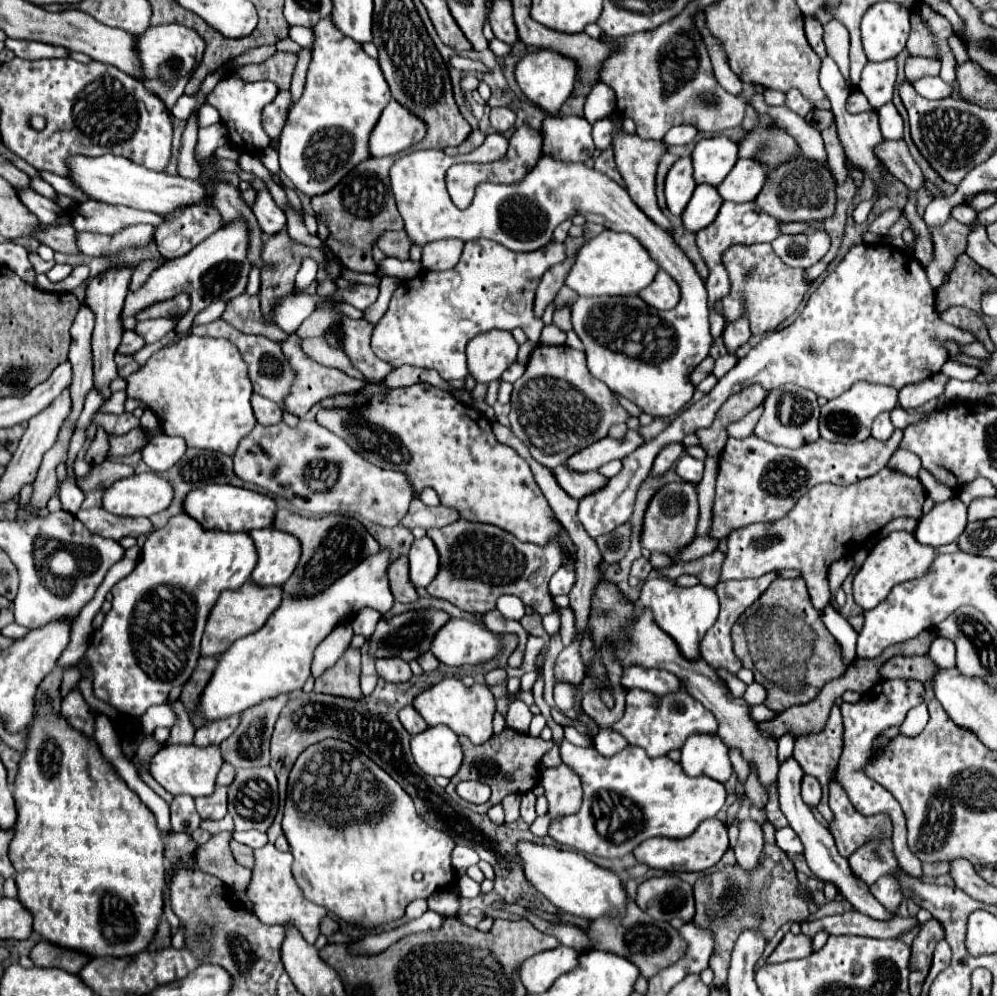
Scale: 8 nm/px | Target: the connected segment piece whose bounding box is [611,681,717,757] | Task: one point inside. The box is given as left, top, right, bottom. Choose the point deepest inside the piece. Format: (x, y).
(658, 723)

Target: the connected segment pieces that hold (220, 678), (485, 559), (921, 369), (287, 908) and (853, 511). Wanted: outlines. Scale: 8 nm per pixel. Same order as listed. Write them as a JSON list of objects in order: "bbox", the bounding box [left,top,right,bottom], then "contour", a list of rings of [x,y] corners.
[{"bbox":[199,549,395,721],"contour":[[[379,549],[379,553],[363,559],[355,569],[339,577],[333,585],[329,585],[317,595],[311,597],[285,595],[281,605],[273,611],[273,615],[257,633],[237,639],[219,657],[219,665],[201,695],[199,713],[203,713],[207,721],[225,719],[229,715],[255,707],[271,697],[301,689],[307,677],[311,675],[309,667],[315,647],[337,625],[351,621],[365,607],[371,607],[381,615],[389,613],[395,601],[387,579],[389,565],[391,565],[389,549]]]},{"bbox":[427,519,563,615],"contour":[[[457,519],[455,523],[441,529],[429,529],[427,535],[433,539],[441,555],[439,575],[435,581],[431,581],[431,585],[427,585],[427,593],[431,597],[445,599],[469,613],[487,613],[495,609],[495,601],[501,595],[515,595],[541,615],[553,611],[547,583],[551,575],[563,565],[561,547],[555,539],[545,547],[539,547],[523,543],[515,535],[495,525],[473,523],[465,519]]]},{"bbox":[579,243,977,537],"contour":[[[857,243],[853,245],[843,261],[835,265],[827,277],[821,281],[821,285],[811,293],[805,309],[801,315],[785,329],[773,331],[767,335],[759,345],[755,345],[747,357],[743,357],[723,379],[717,381],[717,385],[707,393],[703,399],[699,399],[695,405],[681,411],[675,421],[659,433],[655,439],[641,445],[637,451],[627,455],[621,463],[623,469],[611,477],[605,487],[597,489],[595,493],[589,493],[579,501],[579,521],[585,527],[585,531],[591,537],[599,537],[605,533],[611,533],[615,527],[623,525],[633,515],[635,495],[641,487],[641,483],[647,479],[653,461],[657,453],[669,445],[669,443],[681,443],[681,439],[689,433],[695,433],[697,429],[703,429],[711,425],[717,409],[723,405],[723,401],[735,393],[735,389],[743,389],[743,385],[751,385],[751,381],[759,381],[767,391],[781,387],[785,383],[795,383],[799,387],[807,387],[815,391],[819,397],[835,399],[841,393],[845,393],[853,383],[857,381],[869,381],[869,383],[883,383],[891,385],[895,389],[903,389],[907,385],[917,385],[931,375],[939,373],[943,363],[949,359],[949,353],[941,347],[945,339],[955,341],[957,345],[969,345],[975,343],[977,337],[969,329],[961,329],[955,325],[945,323],[937,311],[935,311],[935,289],[929,285],[925,267],[915,261],[913,255],[897,249],[891,243]]]},{"bbox":[247,843,327,945],"contour":[[[267,843],[265,847],[255,851],[255,867],[253,867],[253,879],[247,889],[247,897],[253,903],[253,911],[259,917],[261,923],[265,925],[295,925],[303,939],[313,945],[315,939],[319,937],[319,921],[327,915],[327,911],[311,901],[307,901],[301,893],[299,887],[295,887],[295,879],[291,873],[291,863],[293,855],[291,853],[281,853],[275,849],[275,845]]]},{"bbox":[719,467,925,609],"contour":[[[885,467],[877,475],[867,477],[867,481],[849,487],[831,483],[815,485],[781,521],[771,525],[749,525],[749,529],[737,529],[731,533],[731,537],[727,537],[729,549],[721,565],[719,581],[761,577],[771,569],[797,569],[803,573],[813,607],[821,609],[831,599],[827,583],[829,565],[859,549],[867,537],[875,535],[889,521],[897,517],[919,519],[923,501],[925,491],[919,477],[909,477],[891,467]]]}]

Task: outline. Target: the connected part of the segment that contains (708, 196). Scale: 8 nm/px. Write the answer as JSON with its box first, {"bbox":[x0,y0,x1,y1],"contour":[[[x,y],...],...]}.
{"bbox":[683,183,723,231],"contour":[[[701,183],[697,185],[689,205],[683,211],[683,225],[689,231],[699,231],[707,227],[707,223],[713,223],[717,217],[717,211],[721,209],[723,199],[717,193],[717,187]]]}

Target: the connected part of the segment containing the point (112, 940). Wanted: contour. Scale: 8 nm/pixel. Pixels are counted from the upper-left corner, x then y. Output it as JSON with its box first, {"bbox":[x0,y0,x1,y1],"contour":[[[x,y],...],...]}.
{"bbox":[9,701,165,957],"contour":[[[41,701],[39,715],[31,723],[31,741],[27,741],[27,753],[21,757],[19,773],[15,779],[15,805],[17,805],[17,823],[15,823],[15,837],[9,845],[9,859],[15,867],[15,883],[19,889],[19,901],[23,907],[33,915],[33,931],[45,937],[49,943],[73,949],[79,953],[95,957],[133,957],[141,951],[145,951],[157,933],[157,925],[163,917],[163,889],[165,889],[165,857],[163,857],[163,839],[157,829],[155,815],[143,805],[143,801],[133,793],[125,781],[111,773],[111,765],[103,759],[97,745],[87,741],[87,737],[75,729],[71,729],[63,717],[51,715],[49,701]]]}

